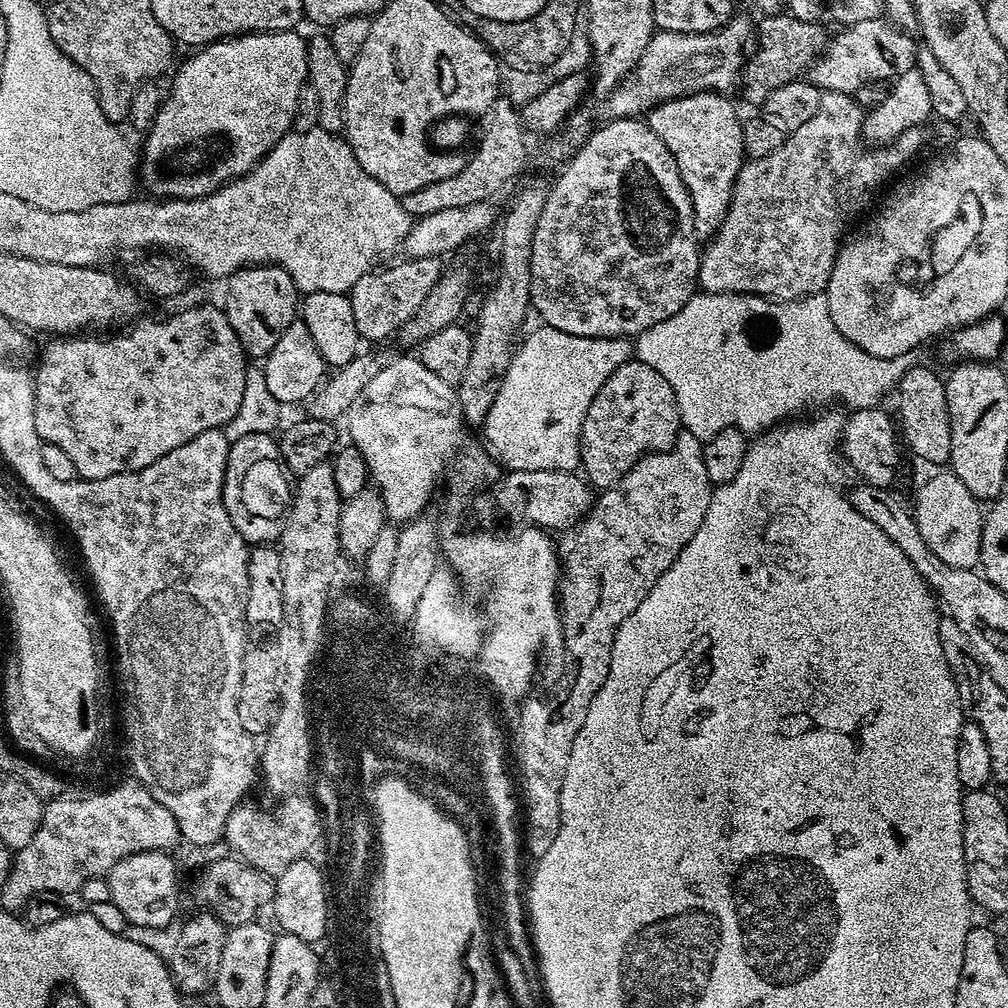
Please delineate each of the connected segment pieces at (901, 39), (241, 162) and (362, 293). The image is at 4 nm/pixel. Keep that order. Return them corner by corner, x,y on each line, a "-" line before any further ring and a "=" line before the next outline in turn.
887,19
858,22
838,32
825,48
823,56
810,69
812,83
824,92
856,94
863,84
871,80
892,82
916,68
918,44
912,41
913,37
909,33
889,24
=
291,32
241,34
199,49
193,60
177,67
172,93
167,93
142,152
142,184
156,198
201,200
247,176
283,136
293,131
300,95
308,82
308,40
=
423,256
405,261
405,264
393,263
388,266
393,268
369,272
352,287
350,299
354,310
354,326
358,326
361,341
391,341
436,291
436,283
442,275
442,264
437,257

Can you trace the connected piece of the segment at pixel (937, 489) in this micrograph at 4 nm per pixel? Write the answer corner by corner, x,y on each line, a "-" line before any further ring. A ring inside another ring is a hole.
940,470
916,492
914,515
922,542
946,562
946,566
975,569
980,563
980,535
984,529
981,501
962,486
951,470

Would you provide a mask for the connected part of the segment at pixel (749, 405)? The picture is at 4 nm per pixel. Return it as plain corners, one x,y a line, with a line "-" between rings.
700,290
690,298
690,302
686,302
686,306
682,306
682,310
678,310
678,314
666,318
666,322
658,322
658,326
652,328
650,339
652,339
652,348
656,351
654,367
658,370
658,374
662,374
662,378
666,378
666,382
670,382
670,386
674,390
682,413
683,431
699,436
705,441
712,440
719,432
724,432
728,428
736,428
743,433
749,430
748,428
772,428
779,420
788,420
791,416
806,411
811,404
820,408
823,404
832,404
837,400
838,403
845,404
848,410
877,407
880,399
891,388
893,391
899,385
900,379
907,374
908,369
915,368
918,364
918,360
915,360
917,357
912,354
895,356
893,360
883,360
877,356
866,354
866,350
854,346
854,342
850,342
840,333
838,326
834,326
834,318
830,318
828,297
824,294
803,296
801,300
777,302
763,298
741,298
739,295
731,293

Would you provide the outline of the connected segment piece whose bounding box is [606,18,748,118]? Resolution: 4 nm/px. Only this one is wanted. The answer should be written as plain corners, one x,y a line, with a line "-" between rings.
740,18
733,19
732,23
727,24
725,28
719,28
716,32
707,32
706,34
698,34
697,36
683,36
680,32
661,32
657,31
646,46
646,50
642,50
642,58
638,58
636,70
632,72
615,90
608,95
606,107
608,107
608,116
612,118
640,118
652,111
653,108
665,104
669,100
681,100
684,96
699,96
702,92
710,92
715,94
731,93
731,88
741,83
742,73
746,63
746,48
744,52
744,43
748,40
748,24

